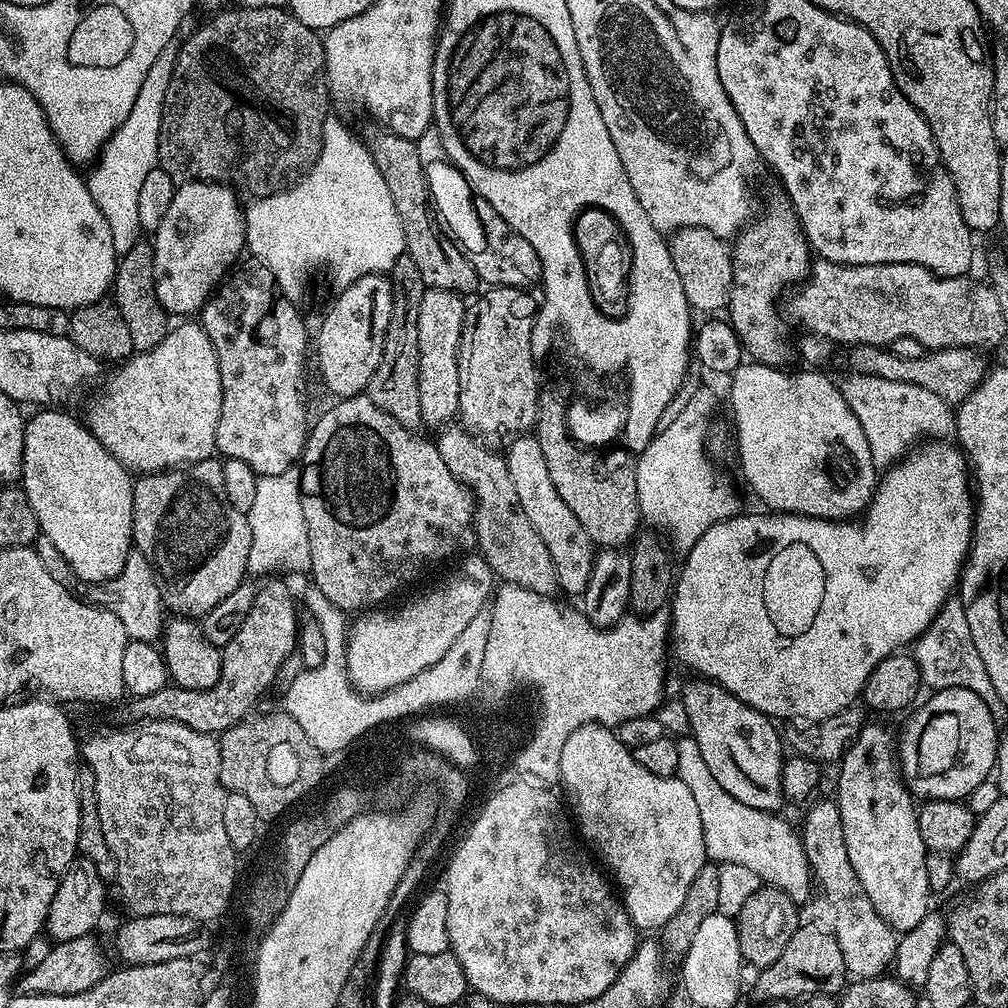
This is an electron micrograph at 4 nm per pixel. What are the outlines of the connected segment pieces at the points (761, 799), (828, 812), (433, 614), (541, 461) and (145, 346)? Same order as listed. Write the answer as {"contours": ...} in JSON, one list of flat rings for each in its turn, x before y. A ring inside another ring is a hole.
{"contours":[[[707,678,695,679,684,688,684,712,688,715,691,739,696,741,698,750,706,761,706,770,714,774,718,786,722,786,722,790,726,790,730,798,738,798,738,802,746,802,746,806,754,806,754,810,776,812,779,804,784,804,786,800,782,786,786,748,777,725,758,710,746,706,746,702,730,694,721,684,714,684]],[[835,799,820,800,817,804,809,803,806,809,808,813,804,816,802,839,808,867,812,870,819,891,821,888,825,898,828,899,828,908,832,911,830,928,838,942,838,950,842,950,844,967,853,977,861,980,875,980,885,975,895,961,898,933,874,910,870,898,866,898,866,890,862,890,862,882,858,882,858,874,854,874,854,866,850,866,850,854,846,854,846,838,842,834,842,814,838,810]],[[474,554,470,560,466,561,460,568,460,573,453,580,448,580,441,586,440,592,428,592,425,596,416,596,413,600,405,602,401,608,396,608,393,612,380,612,384,610,369,610,357,615,351,621,348,629,348,649,346,650,346,666,348,667,348,677,361,693,379,694,422,674,426,666,434,666,450,646,466,630,466,625,474,619,474,614,485,611,490,597,494,592,494,573,483,556]],[[521,434,511,441,506,451,510,478,514,482,514,491,518,493,518,502,530,518,530,526,538,530,538,538,546,544,556,571,556,582,561,593,569,592,576,598,583,597,586,582,590,582,590,570,594,566,597,549,590,534,582,530,582,522,574,518,574,510,562,502,562,494,554,490,550,479,550,470,546,470,546,458,542,458,542,446,538,446,535,435]],[[138,242,116,262,116,277,112,279,110,296,118,306,118,314,130,326,130,342,136,352,154,350,170,330,170,314,158,302,154,286,154,250,151,243]]]}

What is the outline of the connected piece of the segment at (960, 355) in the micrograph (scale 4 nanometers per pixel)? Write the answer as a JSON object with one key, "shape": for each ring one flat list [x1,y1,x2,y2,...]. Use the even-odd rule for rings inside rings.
{"shape":[[857,344,849,347,849,369,858,375,881,376,884,379,905,380,918,386,926,386,928,392,933,392,936,399,945,400,949,406,959,405,984,381,986,367,979,351,971,348,939,348,936,351,925,351,922,358,903,360,890,350,881,350,874,345]]}

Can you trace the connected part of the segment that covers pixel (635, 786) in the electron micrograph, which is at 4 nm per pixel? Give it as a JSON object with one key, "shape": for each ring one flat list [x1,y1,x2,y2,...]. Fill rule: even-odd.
{"shape":[[587,724,574,730,574,734,570,734,562,746,559,783,564,784,563,795,579,835,590,848,592,843,591,851,602,864,604,859,603,867,610,876,612,871,611,879,634,927,638,930,663,929,664,924,678,914,682,902,686,902,686,890,690,890,694,874,698,874,708,860,706,842,702,838,702,818,698,815,694,794,690,794,686,782,682,782,677,775,650,774,650,770,638,766,632,757,632,749,620,741,613,729,605,728,603,724]]}

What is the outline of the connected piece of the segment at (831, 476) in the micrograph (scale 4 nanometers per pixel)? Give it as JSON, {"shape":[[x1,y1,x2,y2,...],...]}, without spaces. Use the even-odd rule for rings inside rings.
{"shape":[[742,362,736,368,736,371,732,373,730,377,730,383,732,383,732,420,736,423,736,452,740,455,740,472,744,475,746,483,752,487,752,492,758,499,764,503,765,509,774,512,793,512,794,514,802,514,803,516,813,516,814,518,822,518,823,520,852,520,859,517,863,513,864,509,868,507,868,504,872,500,872,494,876,490,878,483,878,469,875,464,872,463,872,455,870,454,870,442,866,442,866,434,862,430,862,422,858,422,858,418,850,411,850,406,847,405,846,398,843,397,841,392,841,385,834,382,828,376,823,376,820,370,806,370,810,372,784,372,783,367,773,366,770,364,758,364,755,362]]}

